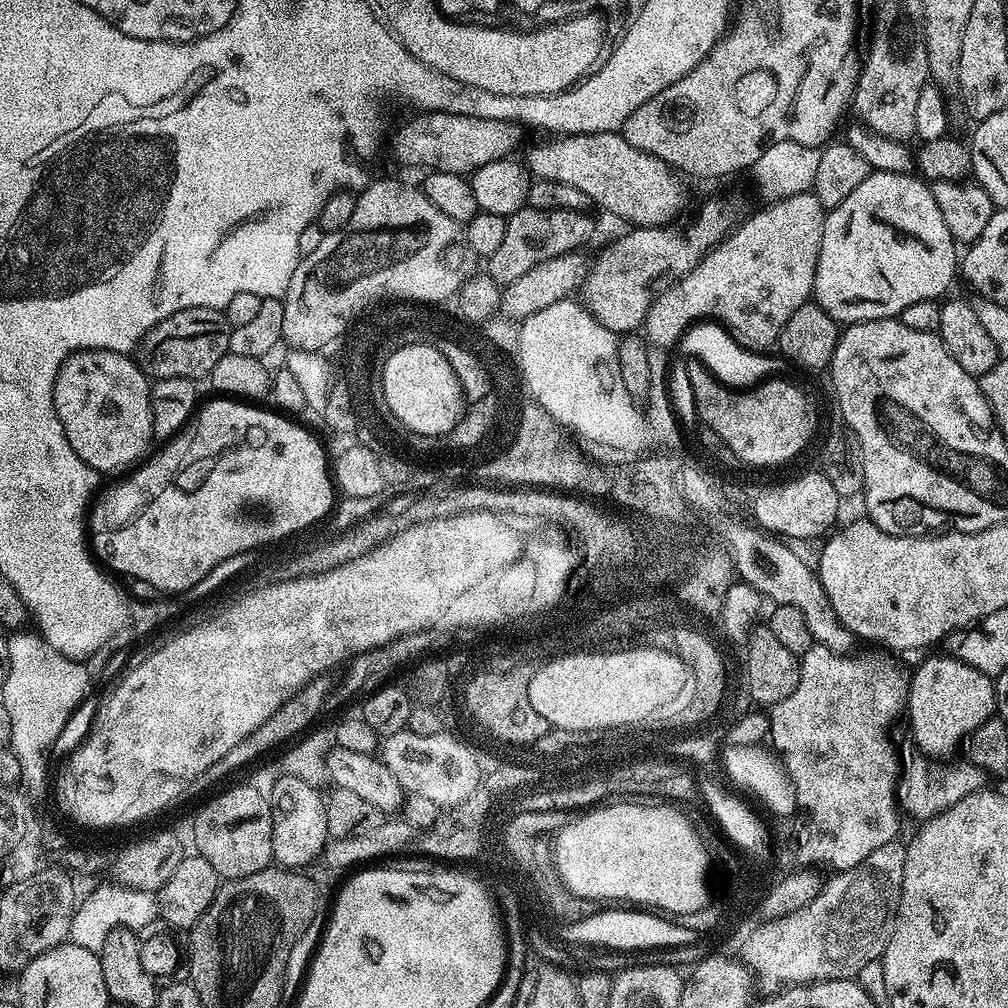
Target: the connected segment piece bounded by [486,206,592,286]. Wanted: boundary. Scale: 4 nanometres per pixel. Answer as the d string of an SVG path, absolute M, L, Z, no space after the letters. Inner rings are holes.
M525 206L507 217L506 235L498 250L494 250L494 254L486 260L488 275L503 286L522 278L522 274L534 270L534 266L542 262L583 249L583 244L592 236L592 220L584 212L575 212L574 208L569 206L558 210L538 210Z

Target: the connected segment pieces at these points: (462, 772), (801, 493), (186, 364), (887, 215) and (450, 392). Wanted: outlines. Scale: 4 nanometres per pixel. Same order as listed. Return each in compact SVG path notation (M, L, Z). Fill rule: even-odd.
M407 730L396 732L393 736L383 737L382 759L405 793L420 796L424 801L429 797L460 800L469 797L472 785L476 784L476 764L472 764L472 756L466 750L460 750L459 744L448 741L448 737L423 736Z
M823 471L800 474L796 478L798 483L794 484L790 480L788 488L760 496L760 502L753 506L751 515L756 518L755 523L769 533L779 534L784 538L815 541L816 536L823 537L833 527L831 524L840 512L842 497L836 493L834 486L830 486L830 478L826 478Z
M187 308L177 310L158 322L140 339L138 363L145 376L156 380L186 378L193 382L211 377L218 358L228 355L230 325L223 311L214 308Z
M872 170L869 171L866 179L837 208L831 209L824 217L822 242L820 243L812 296L815 303L819 304L822 310L826 310L826 314L830 314L835 320L843 322L845 325L857 324L859 320L886 320L899 317L900 312L906 310L906 306L911 306L913 302L940 300L945 295L943 292L951 286L955 276L958 276L958 245L952 239L950 230L946 230L946 222L942 222L942 213L938 211L938 202L934 202L931 187L916 174L907 172L894 174L893 172Z
M406 345L389 356L384 366L384 390L386 402L398 420L412 431L418 428L422 431L442 430L453 422L458 422L466 412L466 397L464 387L460 384L456 372L451 368L450 362L433 346Z

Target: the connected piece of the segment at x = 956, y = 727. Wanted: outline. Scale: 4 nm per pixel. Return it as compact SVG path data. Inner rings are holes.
M955 655L950 656L932 656L925 664L920 664L916 668L916 673L911 673L910 683L908 685L908 698L906 701L906 720L912 723L912 736L916 739L916 744L925 752L928 756L948 756L956 747L963 745L967 741L968 737L971 736L974 730L978 730L978 726L982 726L986 721L993 719L994 713L996 712L996 685L993 677L982 674L978 670L974 670L974 666L964 664L960 659L957 659Z

